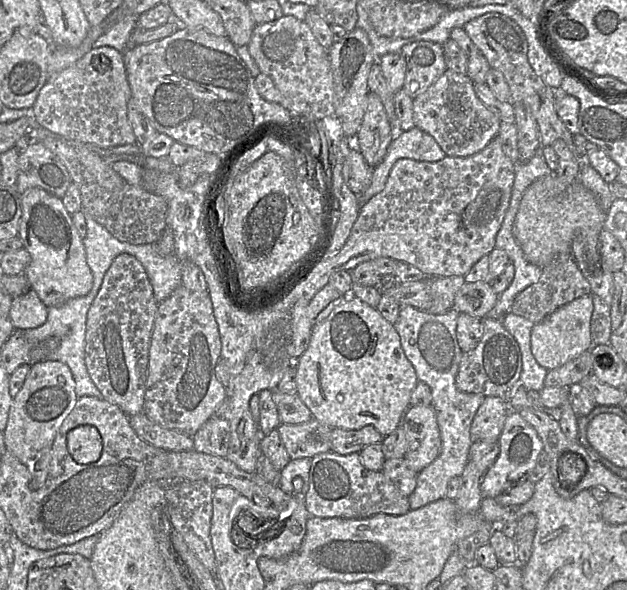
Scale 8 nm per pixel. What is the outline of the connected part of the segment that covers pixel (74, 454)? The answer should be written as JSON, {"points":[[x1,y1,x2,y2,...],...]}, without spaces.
{"points":[[79,425,67,435,67,449,71,457,80,464,97,461,102,453,102,439,96,428]]}

